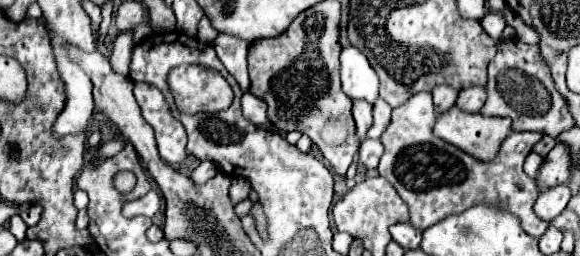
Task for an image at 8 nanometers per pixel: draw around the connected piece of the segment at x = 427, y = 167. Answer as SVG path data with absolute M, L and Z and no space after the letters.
M416 93L392 111L392 123L382 135L384 155L380 159L378 173L392 183L410 207L410 223L424 231L436 221L462 213L478 203L502 203L502 207L520 217L520 225L530 237L540 239L548 229L548 223L534 213L540 189L536 181L524 173L522 165L532 151L532 145L540 141L542 133L510 133L492 161L476 161L472 155L436 137L432 133L434 119L432 93Z

